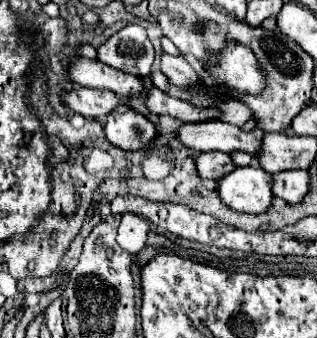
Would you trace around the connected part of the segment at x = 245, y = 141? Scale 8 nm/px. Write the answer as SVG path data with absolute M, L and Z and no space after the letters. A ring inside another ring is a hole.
M208 120L198 124L182 124L174 130L178 140L196 152L234 152L244 150L248 154L256 154L260 150L262 132L256 128L252 132L244 132L238 126L232 126L222 120Z

